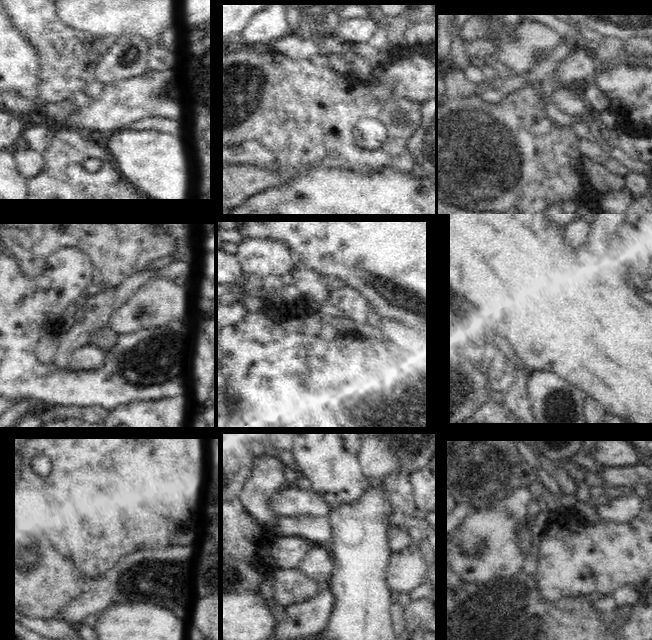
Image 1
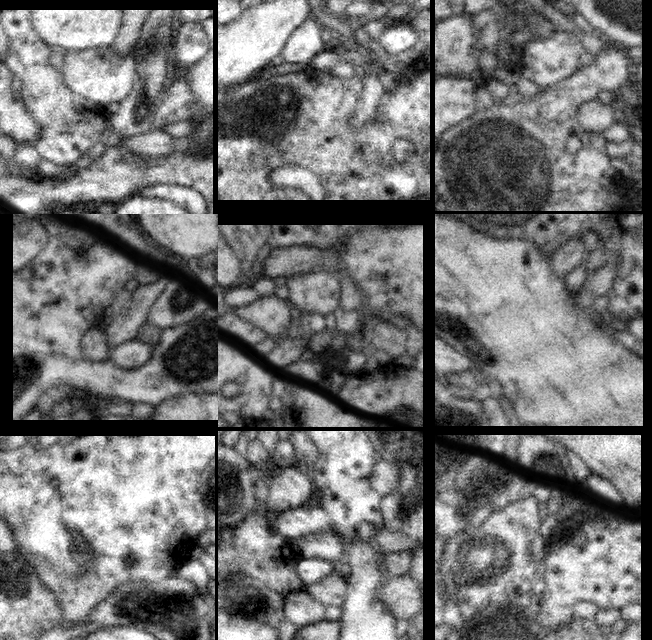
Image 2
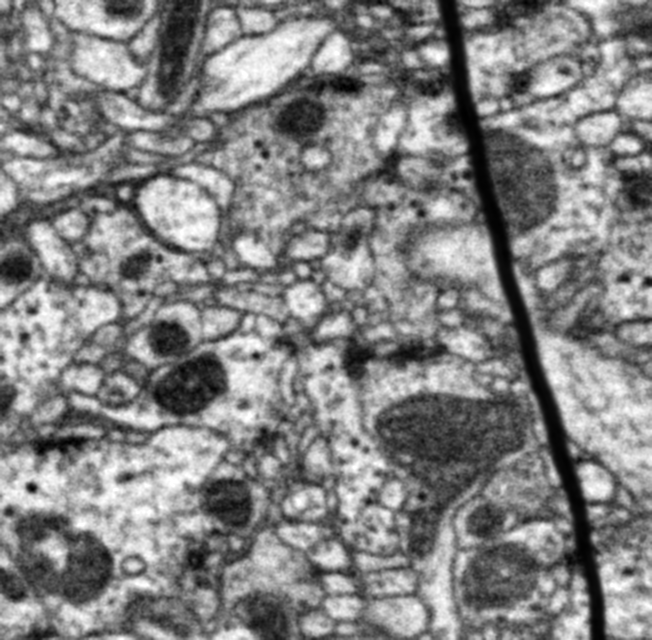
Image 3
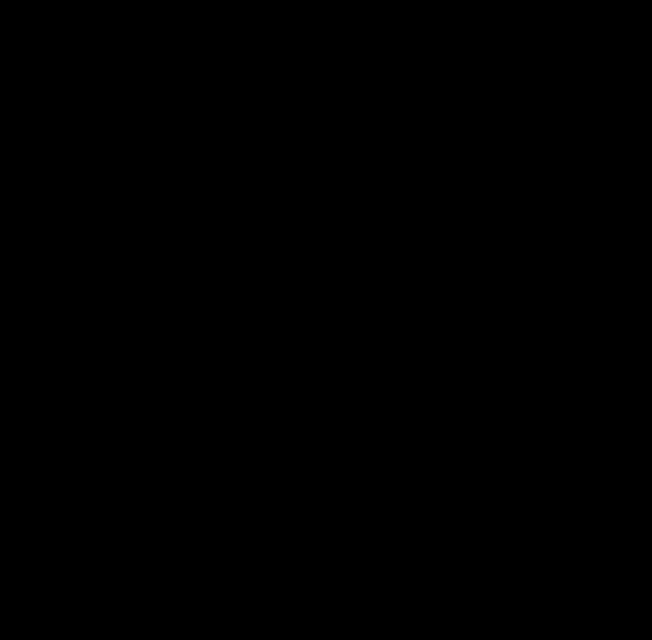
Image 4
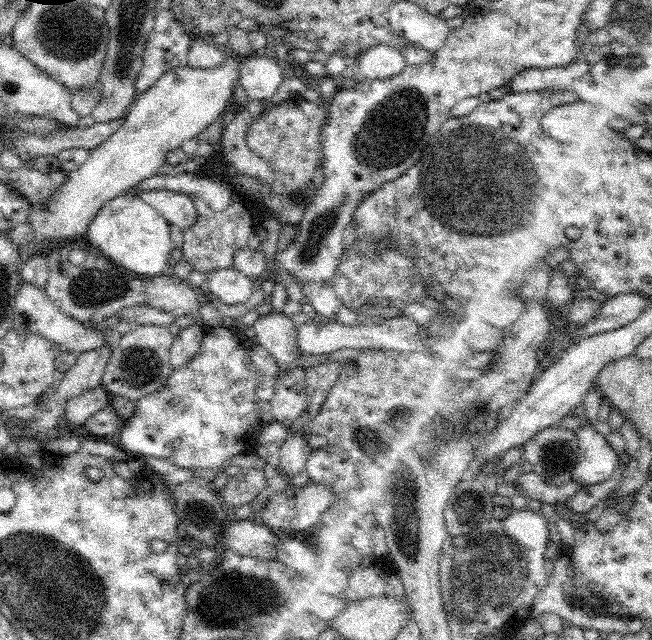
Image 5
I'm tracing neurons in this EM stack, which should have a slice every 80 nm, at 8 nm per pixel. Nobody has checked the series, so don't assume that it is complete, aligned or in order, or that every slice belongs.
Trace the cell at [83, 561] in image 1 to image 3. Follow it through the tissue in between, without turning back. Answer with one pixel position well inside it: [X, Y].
[71, 515]

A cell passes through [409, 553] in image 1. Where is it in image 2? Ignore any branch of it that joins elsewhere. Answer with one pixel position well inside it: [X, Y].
[404, 597]

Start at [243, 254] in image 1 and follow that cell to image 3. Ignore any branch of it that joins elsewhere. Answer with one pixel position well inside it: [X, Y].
[349, 265]

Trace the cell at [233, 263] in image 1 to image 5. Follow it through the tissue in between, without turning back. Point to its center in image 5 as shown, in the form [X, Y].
[277, 331]

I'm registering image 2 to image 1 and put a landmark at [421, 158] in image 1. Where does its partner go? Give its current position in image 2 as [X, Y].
[447, 185]

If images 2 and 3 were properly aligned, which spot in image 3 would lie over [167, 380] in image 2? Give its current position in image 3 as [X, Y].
[154, 411]

